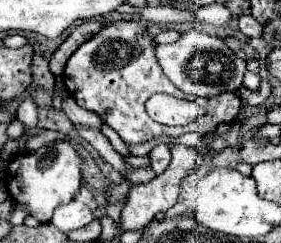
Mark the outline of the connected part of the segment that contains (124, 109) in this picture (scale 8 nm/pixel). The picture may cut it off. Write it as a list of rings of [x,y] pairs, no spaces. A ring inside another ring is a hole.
[[[146,21],[106,23],[92,39],[88,39],[84,45],[80,45],[78,51],[74,51],[74,55],[68,59],[66,71],[64,71],[64,83],[66,83],[68,93],[76,99],[76,103],[82,109],[88,109],[88,111],[100,115],[102,121],[106,125],[110,125],[126,145],[150,141],[162,133],[166,133],[170,137],[178,137],[188,131],[196,131],[196,133],[204,135],[210,129],[214,131],[218,123],[236,119],[236,115],[240,113],[240,107],[242,107],[242,101],[234,93],[222,93],[220,97],[212,97],[212,99],[194,99],[194,97],[182,93],[174,83],[170,83],[170,79],[162,73],[162,67],[156,61],[154,37],[148,35]],[[156,93],[166,93],[166,95],[172,95],[178,99],[196,101],[196,103],[204,105],[208,113],[194,119],[186,127],[168,127],[168,125],[154,123],[148,117],[144,103],[148,101],[148,97],[152,97]]]

